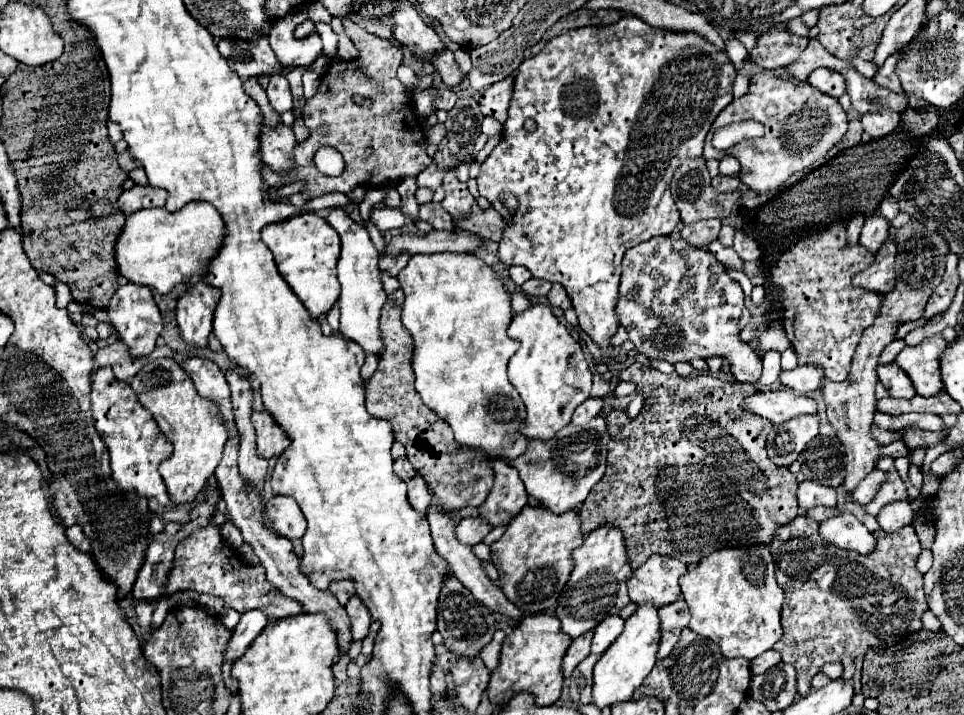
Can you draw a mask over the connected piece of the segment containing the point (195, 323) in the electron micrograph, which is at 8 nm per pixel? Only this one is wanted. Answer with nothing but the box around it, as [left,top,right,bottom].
[176,282,220,346]

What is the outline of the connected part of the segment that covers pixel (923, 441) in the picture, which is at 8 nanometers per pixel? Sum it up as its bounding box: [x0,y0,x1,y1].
[902,426,944,450]

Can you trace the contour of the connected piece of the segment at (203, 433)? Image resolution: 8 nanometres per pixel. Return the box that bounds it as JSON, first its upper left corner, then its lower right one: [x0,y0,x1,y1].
[130,358,228,502]

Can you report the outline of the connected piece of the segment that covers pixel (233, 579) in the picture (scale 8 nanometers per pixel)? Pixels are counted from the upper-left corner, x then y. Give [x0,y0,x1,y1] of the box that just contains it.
[166,525,302,618]

